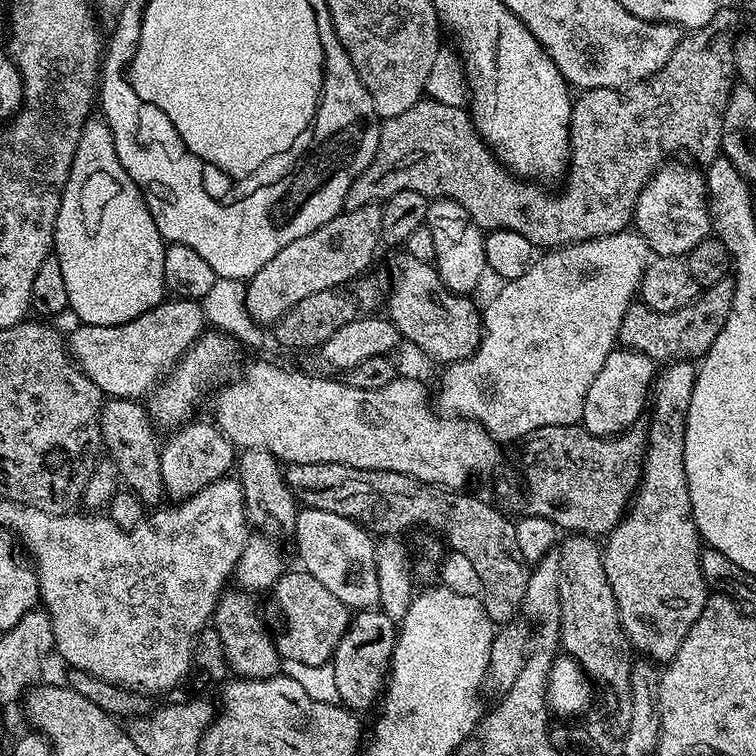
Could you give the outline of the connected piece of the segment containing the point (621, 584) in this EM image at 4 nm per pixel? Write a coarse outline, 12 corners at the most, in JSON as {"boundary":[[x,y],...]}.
{"boundary":[[661,367],[640,487],[602,548],[628,643],[676,656],[710,595],[684,423]]}

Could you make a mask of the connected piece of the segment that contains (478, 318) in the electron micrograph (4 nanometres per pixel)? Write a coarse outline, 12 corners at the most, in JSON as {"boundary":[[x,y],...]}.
{"boundary":[[403,250],[388,260],[387,319],[441,365],[482,335],[472,298]]}

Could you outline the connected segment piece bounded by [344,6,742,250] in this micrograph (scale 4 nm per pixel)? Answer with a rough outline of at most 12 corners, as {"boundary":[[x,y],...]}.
{"boundary":[[739,14],[572,101],[560,193],[467,107],[381,123],[344,211],[418,190],[540,250],[623,232],[661,164],[721,155]]}

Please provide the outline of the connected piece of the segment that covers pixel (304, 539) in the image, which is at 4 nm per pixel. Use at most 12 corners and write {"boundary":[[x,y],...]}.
{"boundary":[[327,510],[296,514],[299,567],[350,610],[379,605],[376,540]]}

